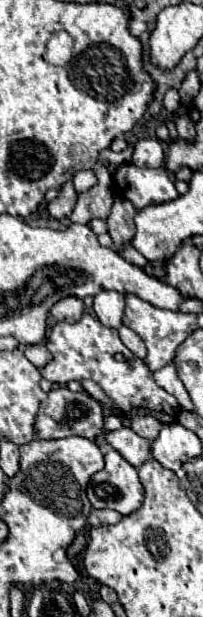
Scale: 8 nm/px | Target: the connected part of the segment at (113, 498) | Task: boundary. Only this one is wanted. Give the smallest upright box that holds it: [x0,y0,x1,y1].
[86,449,144,515]

